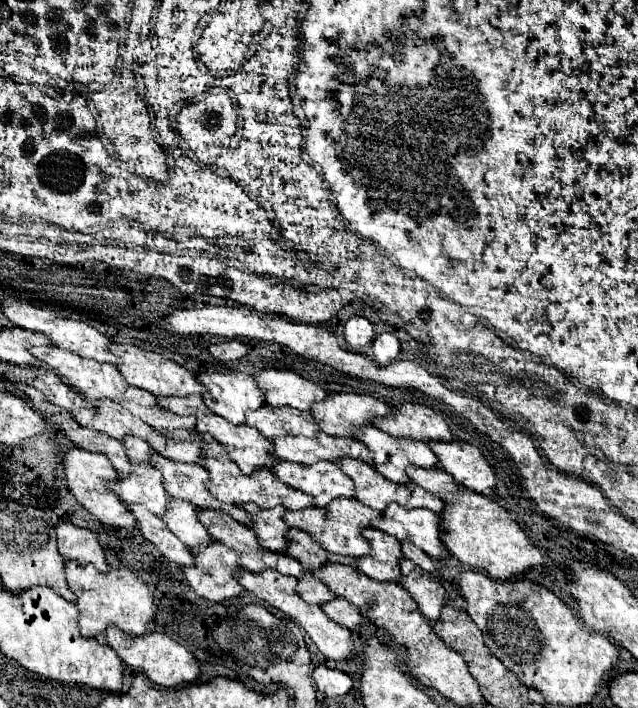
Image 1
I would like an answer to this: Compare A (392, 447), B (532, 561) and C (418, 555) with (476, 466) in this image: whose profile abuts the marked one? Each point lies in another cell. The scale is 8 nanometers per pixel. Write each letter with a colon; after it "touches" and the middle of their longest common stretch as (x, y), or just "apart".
A: touches (435, 454)
B: touches (461, 483)
C: apart

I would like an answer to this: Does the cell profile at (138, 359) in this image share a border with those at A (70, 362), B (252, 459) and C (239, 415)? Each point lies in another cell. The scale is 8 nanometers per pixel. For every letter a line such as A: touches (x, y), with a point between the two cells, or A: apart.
A: touches (132, 384)
B: touches (179, 397)
C: touches (201, 383)

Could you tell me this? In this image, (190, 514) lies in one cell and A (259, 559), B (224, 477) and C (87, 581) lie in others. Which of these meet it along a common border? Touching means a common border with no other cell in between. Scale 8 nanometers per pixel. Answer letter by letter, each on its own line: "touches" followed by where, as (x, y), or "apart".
A: touches (206, 526)
B: apart
C: apart

